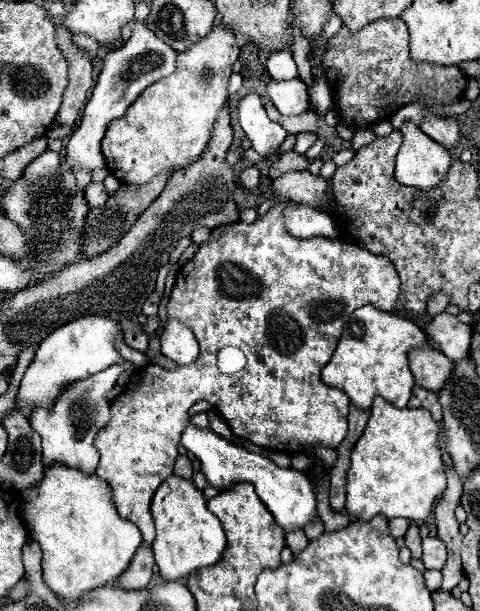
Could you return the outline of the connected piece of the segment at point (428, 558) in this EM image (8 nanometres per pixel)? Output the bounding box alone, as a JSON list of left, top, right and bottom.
[422,538,446,570]

